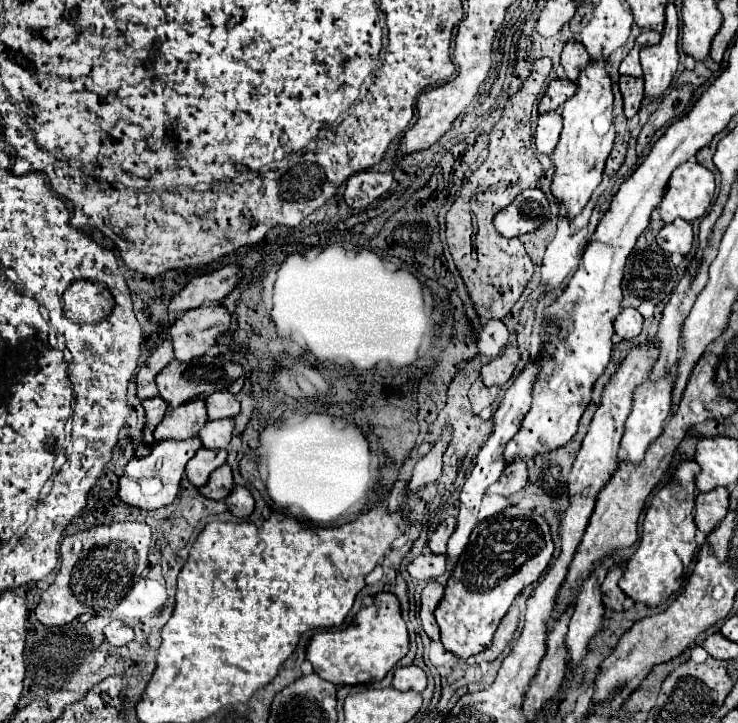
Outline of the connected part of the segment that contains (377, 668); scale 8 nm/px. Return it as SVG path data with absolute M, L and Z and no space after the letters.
M378 593L374 597L374 603L370 607L364 607L354 617L352 625L340 631L318 631L306 651L306 659L312 663L314 673L322 679L334 683L334 685L372 685L380 683L390 669L396 667L396 663L408 653L408 629L402 619L402 609L392 593Z

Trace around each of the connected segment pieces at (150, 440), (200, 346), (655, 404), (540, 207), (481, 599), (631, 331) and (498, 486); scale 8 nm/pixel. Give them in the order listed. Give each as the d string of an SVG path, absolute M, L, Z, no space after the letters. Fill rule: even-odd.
M152 397L148 401L142 403L146 409L146 429L144 429L144 445L152 447L154 445L154 429L156 425L164 419L164 415L168 413L168 405L164 403L164 399L160 397Z
M224 305L216 307L196 307L186 311L170 327L174 353L178 361L190 361L202 357L212 349L218 339L230 331L230 313Z
M670 373L666 379L660 379L656 383L644 381L634 395L632 401L632 413L626 419L626 431L622 437L620 445L620 459L626 463L640 463L644 459L644 453L648 451L650 443L660 437L660 431L664 431L666 417L670 415L670 393L672 393L672 383L674 383L674 373Z
M540 189L522 191L494 217L494 227L504 237L520 237L538 229L550 217L550 205Z
M512 505L488 519L480 521L470 535L470 543L464 549L458 565L454 567L452 577L448 579L444 599L440 601L440 605L436 609L436 621L440 625L440 637L442 637L444 647L462 659L468 659L468 657L484 651L492 643L494 631L498 629L502 617L508 613L516 595L526 585L532 585L540 579L542 571L548 567L548 563L552 559L552 553L554 553L552 531L550 531L550 525L544 519L544 515L538 511L518 513L516 507Z
M632 307L622 309L614 321L614 329L622 339L636 339L642 331L642 315Z
M516 459L514 463L510 463L504 473L502 473L504 479L496 481L492 487L490 487L490 493L500 493L504 497L520 491L524 485L526 485L526 479L528 479L528 473L526 473L526 463L522 459Z

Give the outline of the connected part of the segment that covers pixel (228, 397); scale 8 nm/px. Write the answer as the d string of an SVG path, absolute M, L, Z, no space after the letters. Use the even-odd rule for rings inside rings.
M216 391L206 397L208 417L210 419L232 419L240 413L240 403L230 391Z

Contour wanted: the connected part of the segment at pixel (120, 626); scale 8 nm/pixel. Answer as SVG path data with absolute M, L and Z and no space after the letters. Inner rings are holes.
M112 621L106 629L104 629L104 635L106 635L106 641L114 647L120 647L120 645L126 645L134 639L134 631L124 625L122 621Z

